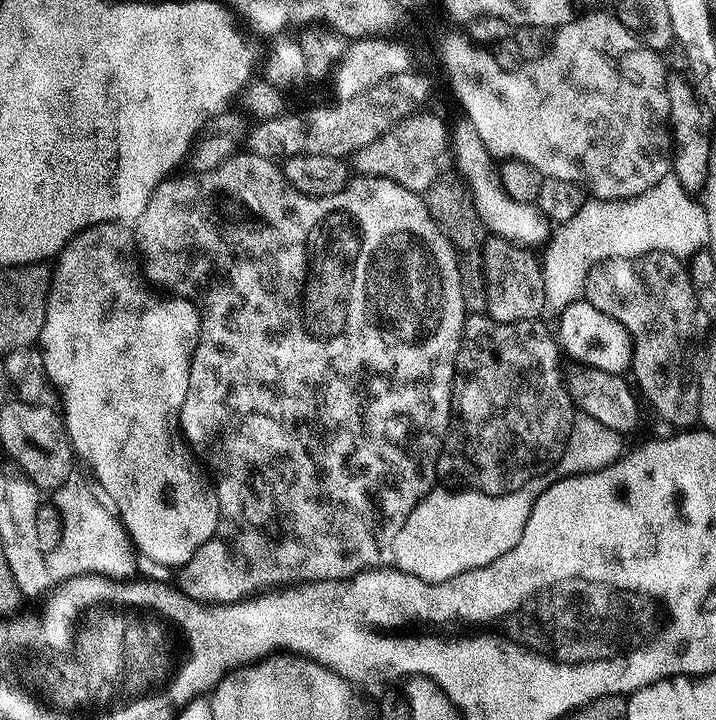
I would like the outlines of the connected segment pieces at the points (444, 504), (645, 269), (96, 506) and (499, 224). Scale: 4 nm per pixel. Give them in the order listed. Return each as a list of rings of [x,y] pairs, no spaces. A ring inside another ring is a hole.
[[[577,413],[562,458],[550,470],[536,475],[518,490],[505,496],[487,496],[467,490],[433,490],[406,518],[398,538],[394,538],[392,558],[395,567],[423,580],[449,580],[471,568],[481,568],[494,558],[502,558],[522,538],[534,502],[552,485],[570,476],[581,476],[607,468],[625,455],[625,437],[596,418]]]
[[[665,252],[639,258],[619,256],[613,260],[603,260],[594,264],[586,274],[583,299],[590,306],[602,310],[602,314],[614,318],[632,335],[634,349],[630,376],[639,393],[642,396],[644,394],[666,423],[673,424],[673,429],[691,429],[700,419],[700,381],[697,369],[694,370],[687,364],[688,356],[684,351],[696,336],[698,309],[692,274],[685,261]]]
[[[73,478],[54,492],[54,503],[61,516],[63,530],[58,546],[44,557],[53,581],[71,581],[73,576],[101,574],[109,578],[128,578],[136,568],[137,553],[119,515],[101,497],[91,483]]]
[[[466,118],[450,128],[450,160],[453,165],[460,164],[458,175],[468,186],[468,193],[472,195],[472,205],[480,215],[481,225],[491,235],[501,236],[503,240],[510,240],[521,246],[532,244],[547,245],[550,240],[548,227],[550,221],[535,204],[516,202],[504,189],[500,181],[497,161],[486,150],[478,130],[474,130],[474,122]],[[489,228],[489,229],[488,229]]]

